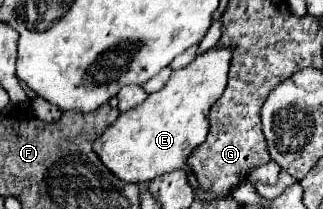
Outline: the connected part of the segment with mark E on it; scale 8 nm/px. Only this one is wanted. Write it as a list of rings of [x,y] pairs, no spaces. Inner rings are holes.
[[[216,44],[204,54],[198,54],[182,70],[174,70],[164,88],[148,94],[140,108],[120,114],[112,128],[108,128],[94,144],[100,160],[104,160],[104,164],[120,176],[120,180],[136,184],[150,182],[156,176],[178,168],[190,172],[186,166],[186,156],[206,140],[208,112],[226,88],[232,52],[232,46]]]

